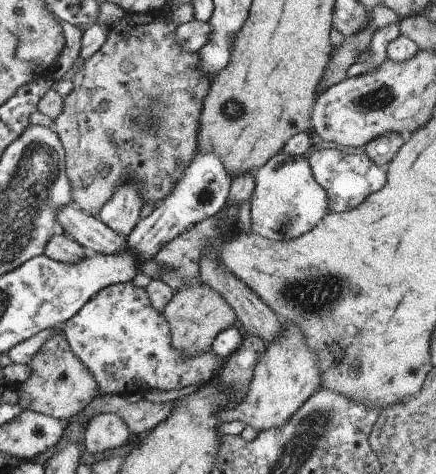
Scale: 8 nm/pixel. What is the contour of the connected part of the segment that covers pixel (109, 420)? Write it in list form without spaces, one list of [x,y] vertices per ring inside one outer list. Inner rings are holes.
[[[97,414],[86,423],[82,447],[91,454],[102,453],[123,445],[129,434],[128,427],[117,414]]]

